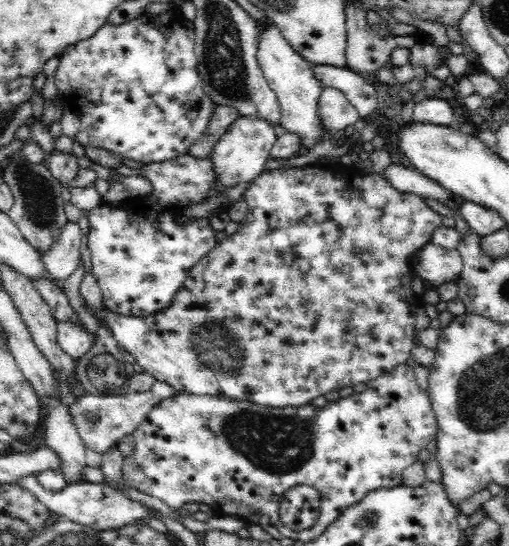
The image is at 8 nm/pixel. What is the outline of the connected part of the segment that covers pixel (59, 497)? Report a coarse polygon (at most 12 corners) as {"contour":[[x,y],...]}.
{"contour":[[17,480],[50,512],[94,530],[150,519],[149,508],[106,483],[48,492]]}

